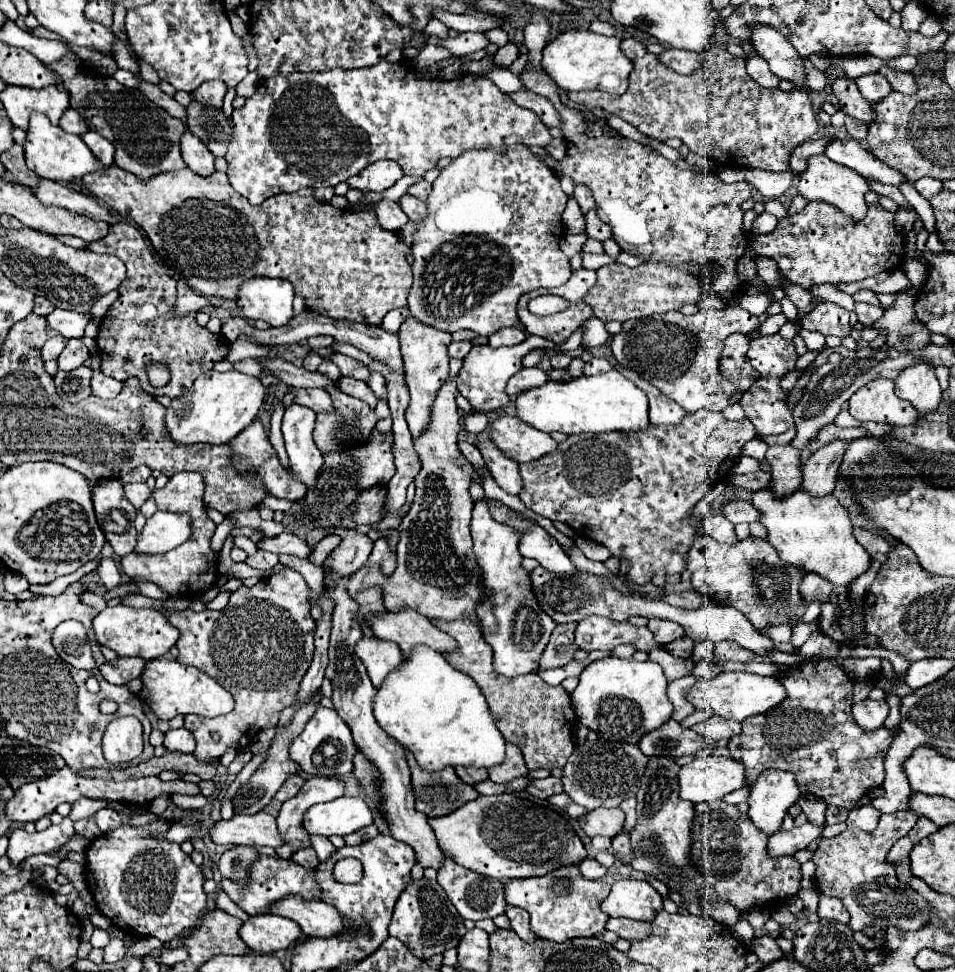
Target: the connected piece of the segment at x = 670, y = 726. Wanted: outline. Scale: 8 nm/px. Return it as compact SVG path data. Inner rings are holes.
M667 720L667 724L647 732L639 740L639 748L645 756L685 756L705 752L707 740L697 732L683 728L675 720Z

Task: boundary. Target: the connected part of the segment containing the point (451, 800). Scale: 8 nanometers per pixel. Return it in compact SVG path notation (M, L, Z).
M405 750L405 758L411 768L411 788L415 794L415 808L421 810L423 814L443 816L479 796L479 792L475 792L473 786L465 784L451 766L427 772L419 768L417 760L409 750Z

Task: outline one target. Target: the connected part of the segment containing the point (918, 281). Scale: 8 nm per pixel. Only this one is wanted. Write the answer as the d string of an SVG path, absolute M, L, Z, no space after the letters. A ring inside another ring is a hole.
M909 260L909 262L905 264L905 274L907 274L907 278L911 280L911 286L919 290L921 284L923 284L923 280L927 278L927 268L925 268L919 260Z

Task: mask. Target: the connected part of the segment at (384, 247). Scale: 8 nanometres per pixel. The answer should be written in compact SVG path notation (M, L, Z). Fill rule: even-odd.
M111 164L99 172L83 176L83 184L121 218L133 220L141 226L169 272L175 278L187 280L187 284L203 296L237 300L237 290L243 280L269 276L289 280L295 294L303 296L309 310L333 320L379 326L387 312L407 306L407 292L411 288L411 266L407 254L411 250L395 232L387 232L379 226L373 210L339 210L329 202L315 200L311 188L301 188L293 194L279 194L253 206L231 188L225 172L215 172L203 178L189 168L163 172L149 180L137 180L135 174Z

